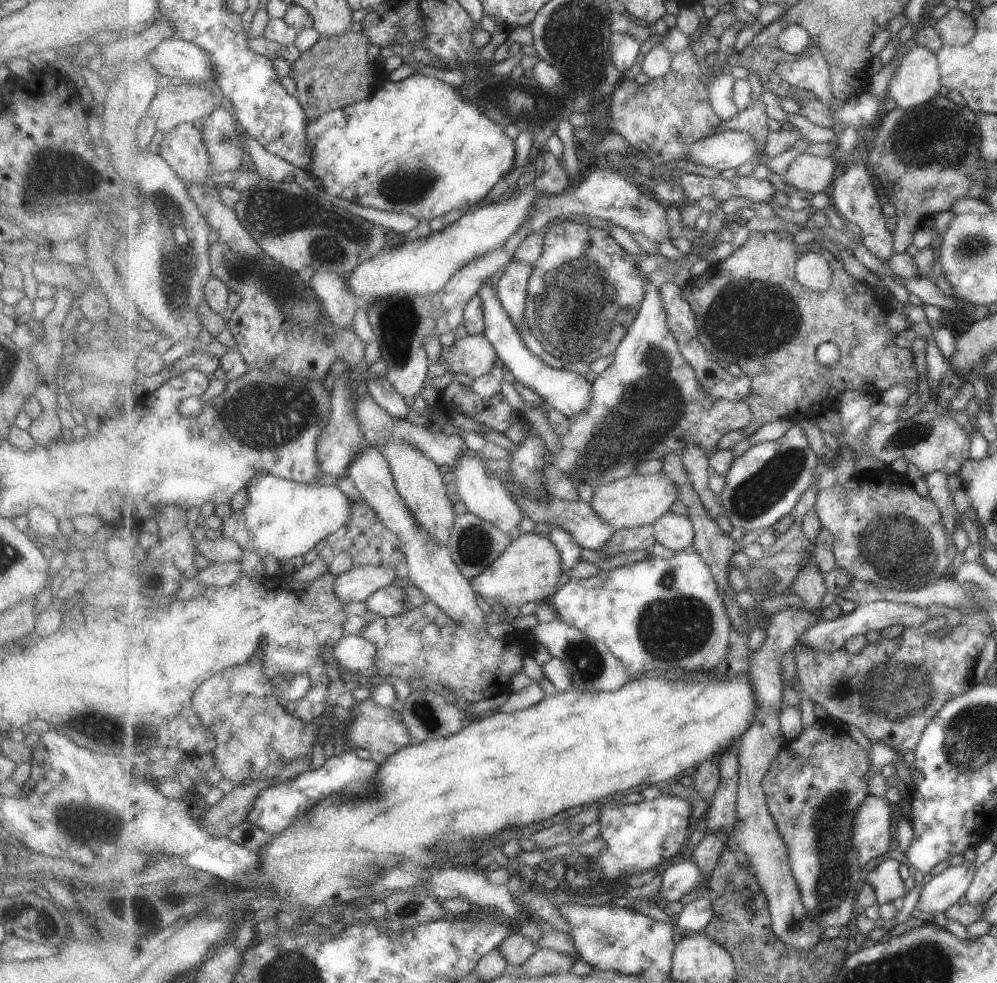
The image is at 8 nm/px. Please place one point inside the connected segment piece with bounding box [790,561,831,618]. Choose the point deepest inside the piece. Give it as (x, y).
(811, 584)

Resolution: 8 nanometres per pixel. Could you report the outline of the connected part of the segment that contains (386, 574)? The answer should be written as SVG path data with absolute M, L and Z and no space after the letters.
M372 564L365 569L351 569L339 575L335 593L347 605L351 602L366 602L375 592L394 584L400 577L388 565Z

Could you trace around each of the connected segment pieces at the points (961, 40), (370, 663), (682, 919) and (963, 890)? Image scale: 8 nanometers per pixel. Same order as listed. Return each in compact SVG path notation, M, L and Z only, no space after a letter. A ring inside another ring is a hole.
M952 9L938 20L936 28L946 45L966 46L975 39L978 25L971 13Z
M358 635L340 639L334 648L335 664L342 665L344 670L365 673L375 666L378 649L373 642Z
M704 896L684 906L680 914L674 914L675 926L685 934L704 933L714 918L714 904Z
M956 861L924 884L915 908L922 912L922 917L930 917L931 912L946 913L950 906L954 906L968 894L976 871L971 870L970 866L972 863Z

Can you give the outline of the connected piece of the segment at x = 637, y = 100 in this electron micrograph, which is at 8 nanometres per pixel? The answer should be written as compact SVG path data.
M690 47L675 54L672 70L666 76L651 78L646 84L624 78L610 99L612 116L609 120L609 128L621 134L627 143L643 151L658 165L675 164L682 159L688 161L687 150L702 139L721 132L721 124L724 122L714 108L709 86L702 80L704 68L701 61Z

